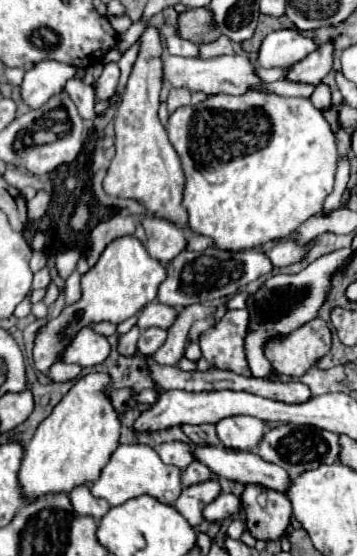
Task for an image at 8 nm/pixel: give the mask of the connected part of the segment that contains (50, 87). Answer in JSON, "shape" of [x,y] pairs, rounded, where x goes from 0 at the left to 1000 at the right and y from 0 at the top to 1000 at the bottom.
{"shape":[[[120,108],[98,115],[53,155],[59,176],[81,194],[115,194],[154,165],[171,165],[182,147],[210,133],[204,119],[165,115],[154,108]]]}

